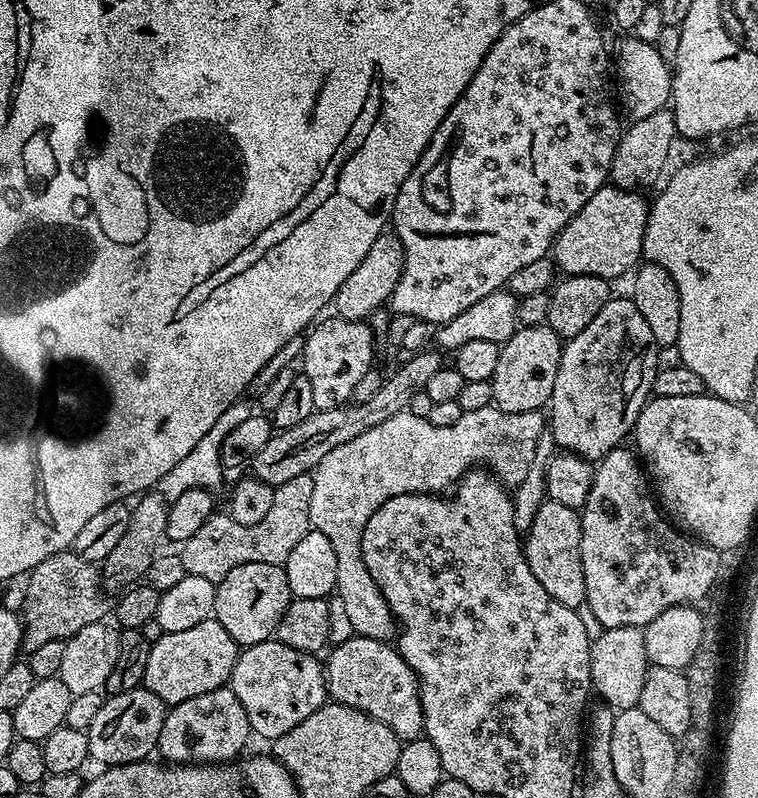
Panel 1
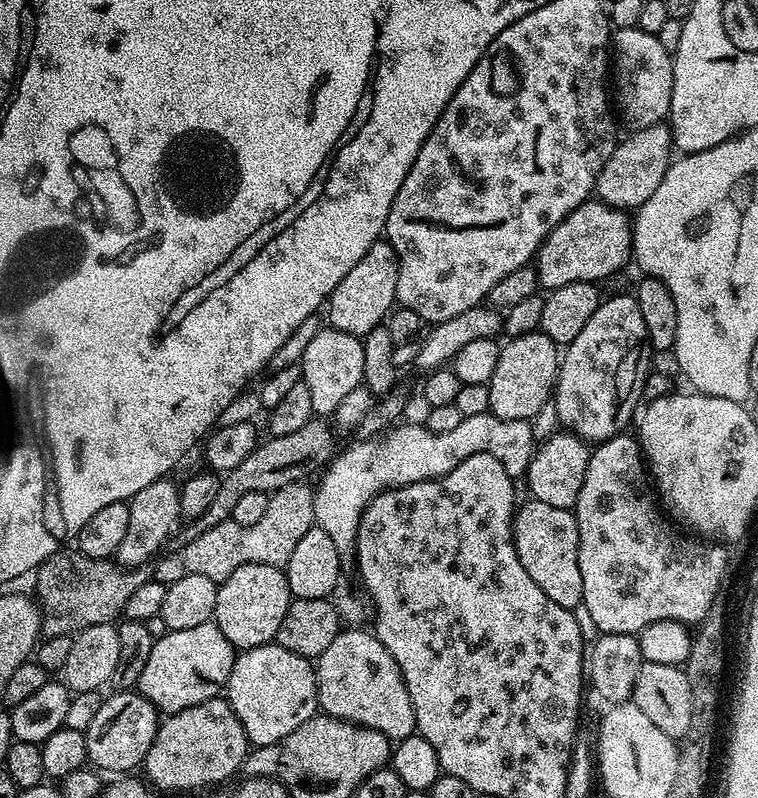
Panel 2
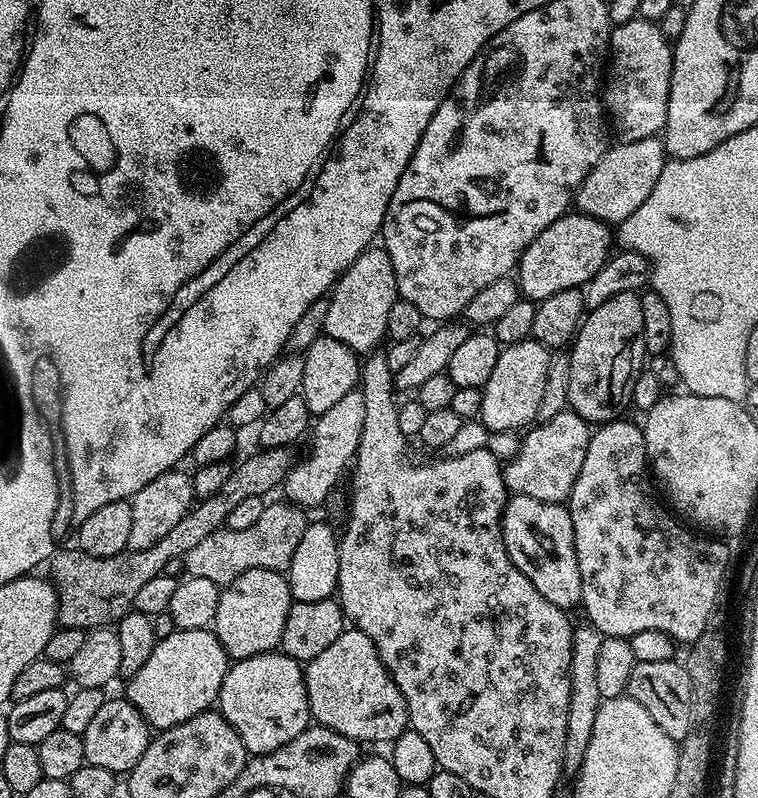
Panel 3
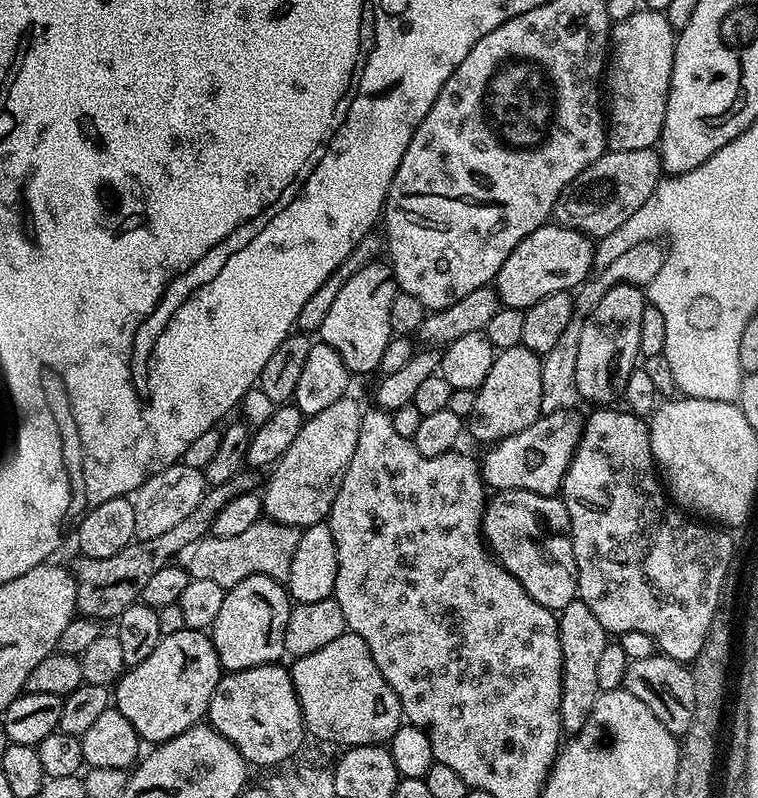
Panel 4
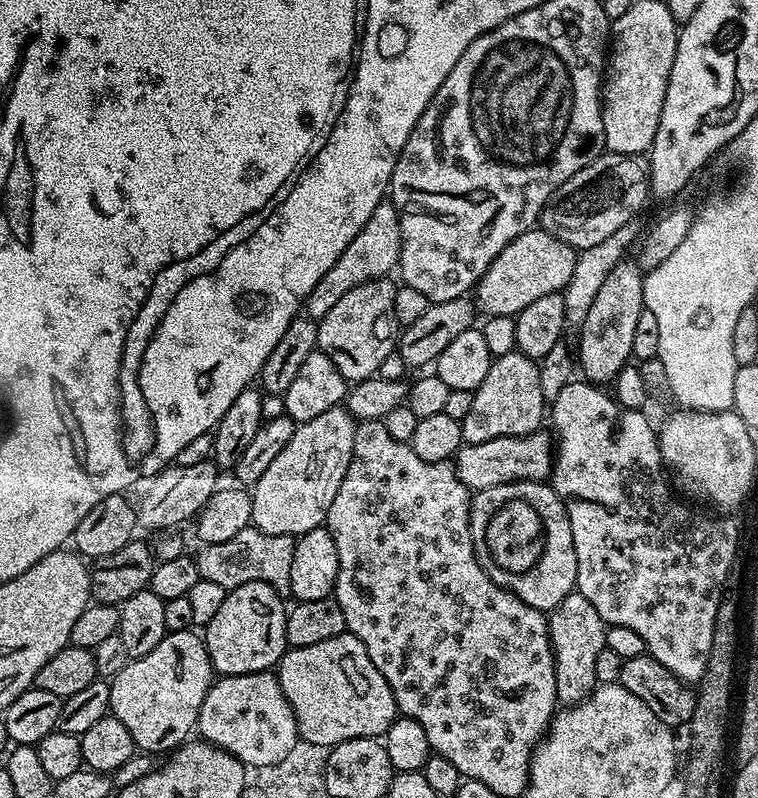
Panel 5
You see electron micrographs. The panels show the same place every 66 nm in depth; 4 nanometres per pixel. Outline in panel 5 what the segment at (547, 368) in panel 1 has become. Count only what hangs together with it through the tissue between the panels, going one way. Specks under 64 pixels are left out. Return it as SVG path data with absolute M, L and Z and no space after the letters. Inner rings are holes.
M514 351L493 359L482 386L474 392L474 406L462 421L464 444L486 442L490 438L525 436L537 431L546 420L546 401L539 377L540 364Z

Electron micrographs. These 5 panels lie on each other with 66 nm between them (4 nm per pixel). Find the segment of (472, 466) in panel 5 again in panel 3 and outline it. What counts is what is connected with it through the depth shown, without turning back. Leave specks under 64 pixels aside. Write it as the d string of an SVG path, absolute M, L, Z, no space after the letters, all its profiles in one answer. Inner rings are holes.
M571 410L555 414L552 423L529 427L523 433L519 450L503 465L504 484L509 493L538 498L538 502L564 504L574 490L574 482L578 482L591 437L589 425L581 422L578 413Z

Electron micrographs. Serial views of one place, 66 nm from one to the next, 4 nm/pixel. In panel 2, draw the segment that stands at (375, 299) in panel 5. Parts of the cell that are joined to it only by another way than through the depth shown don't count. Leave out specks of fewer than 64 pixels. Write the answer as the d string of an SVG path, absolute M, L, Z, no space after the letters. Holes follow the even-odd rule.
M381 238L362 254L362 258L338 286L334 286L331 296L326 301L327 323L346 334L354 334L361 338L367 336L374 326L385 323L386 317L393 311L397 303L398 274L400 259L387 239Z

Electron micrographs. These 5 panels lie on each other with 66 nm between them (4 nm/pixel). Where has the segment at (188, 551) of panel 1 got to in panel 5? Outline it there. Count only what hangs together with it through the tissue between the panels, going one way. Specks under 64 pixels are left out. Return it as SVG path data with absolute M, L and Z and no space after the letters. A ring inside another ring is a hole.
M248 527L246 530L241 530L239 534L234 534L234 538L230 538L226 542L221 544L205 544L199 550L200 553L195 553L194 559L198 566L198 574L201 580L206 582L215 582L216 585L222 586L224 589L237 588L242 586L246 582L266 582L269 586L275 590L278 595L287 597L290 593L290 562L294 562L294 546L296 545L297 537L295 536L283 536L282 534L262 534L258 529L254 527Z

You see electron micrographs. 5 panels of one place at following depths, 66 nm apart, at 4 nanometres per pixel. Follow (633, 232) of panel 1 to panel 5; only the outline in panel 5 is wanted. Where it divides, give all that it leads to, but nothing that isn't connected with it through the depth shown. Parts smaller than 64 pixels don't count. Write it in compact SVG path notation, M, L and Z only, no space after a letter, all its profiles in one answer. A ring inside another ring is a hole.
M533 226L527 232L518 234L518 238L508 243L502 254L498 254L494 262L490 262L486 274L482 274L482 278L476 283L474 300L479 311L485 317L515 317L537 298L563 292L568 287L570 278L574 278L577 255L577 249L539 226Z

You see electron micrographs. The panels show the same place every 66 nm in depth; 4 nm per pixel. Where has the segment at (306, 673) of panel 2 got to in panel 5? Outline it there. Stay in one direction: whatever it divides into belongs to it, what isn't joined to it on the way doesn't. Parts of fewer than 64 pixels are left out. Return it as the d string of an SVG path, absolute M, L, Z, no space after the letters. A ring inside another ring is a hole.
M272 670L220 676L202 702L196 728L207 743L238 757L250 767L274 766L282 762L298 741L294 710L290 710L290 702L286 702L280 680Z

